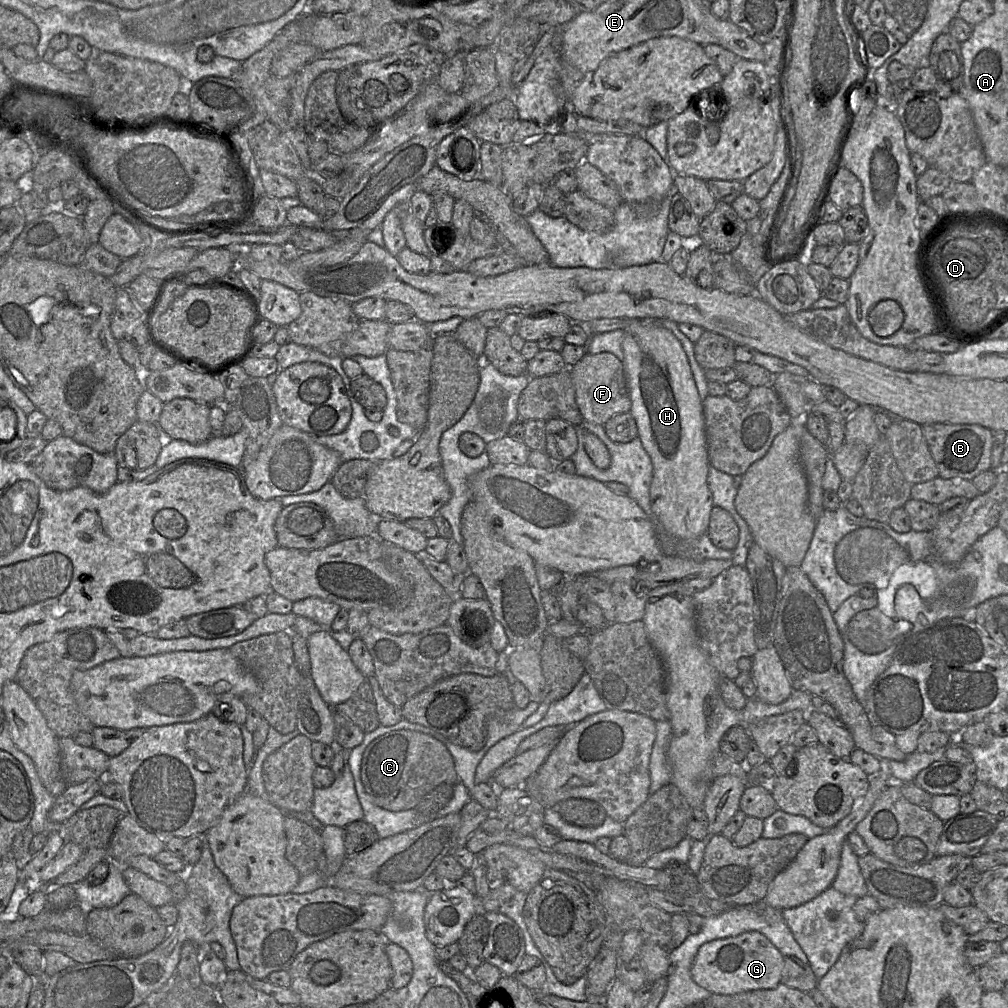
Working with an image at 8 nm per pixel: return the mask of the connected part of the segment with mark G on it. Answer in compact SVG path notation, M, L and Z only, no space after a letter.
M750 931L703 944L694 959L691 976L698 986L717 995L774 989L780 984L784 958L765 935Z

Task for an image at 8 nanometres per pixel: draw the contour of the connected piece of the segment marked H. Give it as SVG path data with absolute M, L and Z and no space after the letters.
M632 319L624 329L622 363L631 399L629 412L636 421L638 438L653 465L650 485L652 511L670 536L680 543L692 543L703 534L707 534L714 507L713 496L707 484L711 464L707 449L704 410L681 342L673 332L654 320Z

